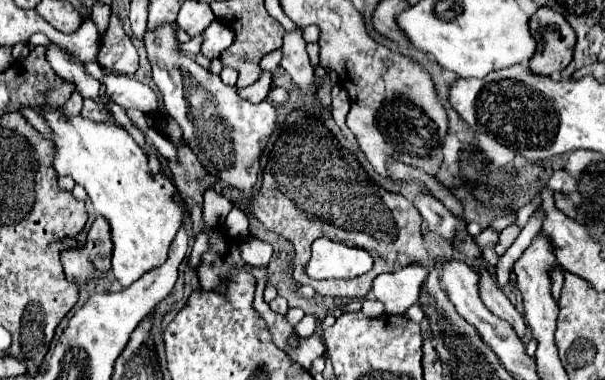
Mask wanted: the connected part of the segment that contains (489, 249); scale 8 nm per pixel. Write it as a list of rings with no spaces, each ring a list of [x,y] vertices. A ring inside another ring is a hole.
[[[485,229],[485,231],[481,231],[477,237],[475,237],[475,241],[479,243],[479,247],[481,247],[481,251],[483,251],[483,259],[489,263],[489,265],[497,265],[499,263],[499,255],[495,253],[495,245],[497,245],[497,241],[499,241],[499,231],[495,231],[495,229]]]

